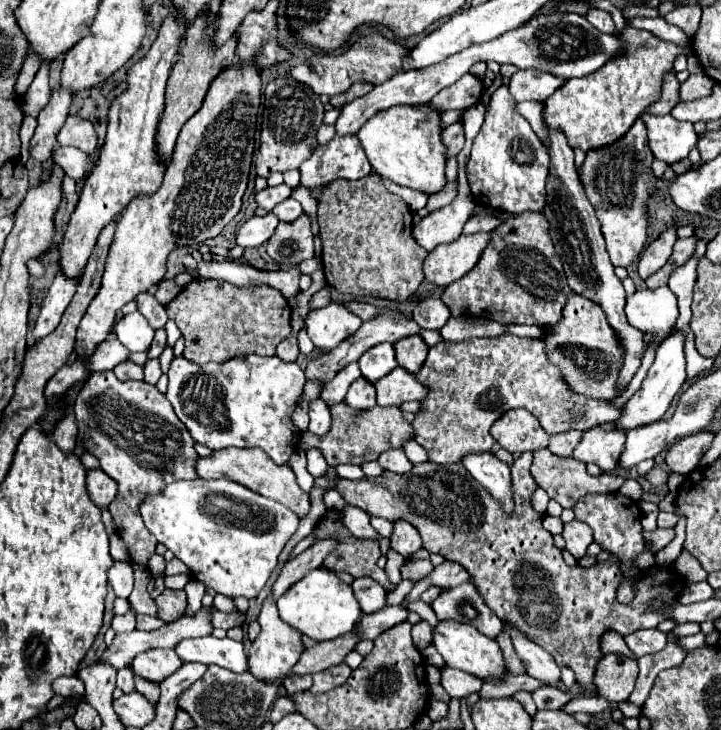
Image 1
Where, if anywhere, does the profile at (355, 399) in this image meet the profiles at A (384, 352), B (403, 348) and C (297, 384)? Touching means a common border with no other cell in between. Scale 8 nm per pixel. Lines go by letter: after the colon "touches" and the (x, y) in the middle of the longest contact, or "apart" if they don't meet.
A: touches (367, 380)
B: apart
C: apart

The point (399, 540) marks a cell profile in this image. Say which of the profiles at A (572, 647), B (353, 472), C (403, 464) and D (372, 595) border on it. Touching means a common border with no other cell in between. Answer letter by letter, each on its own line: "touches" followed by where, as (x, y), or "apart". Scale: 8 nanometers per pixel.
A: touches (413, 527)
B: apart
C: apart
D: apart

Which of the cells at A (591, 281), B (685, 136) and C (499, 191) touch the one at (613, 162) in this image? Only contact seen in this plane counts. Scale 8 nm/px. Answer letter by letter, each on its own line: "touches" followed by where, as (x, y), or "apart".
A: touches (597, 219)
B: touches (646, 138)
C: apart

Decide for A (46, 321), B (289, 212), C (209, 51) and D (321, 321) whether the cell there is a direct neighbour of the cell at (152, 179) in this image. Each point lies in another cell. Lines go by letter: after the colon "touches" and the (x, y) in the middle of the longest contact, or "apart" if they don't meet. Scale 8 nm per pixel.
A: touches (66, 276)
B: apart
C: touches (164, 100)
D: apart

